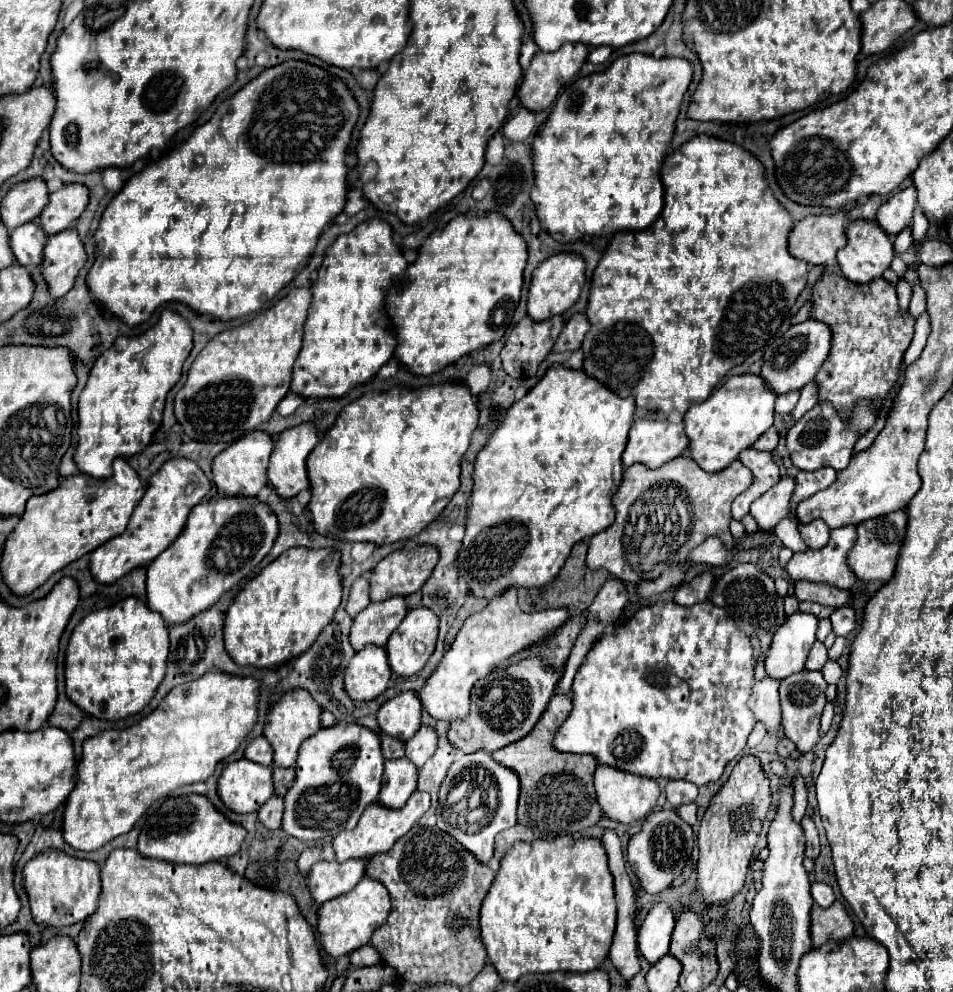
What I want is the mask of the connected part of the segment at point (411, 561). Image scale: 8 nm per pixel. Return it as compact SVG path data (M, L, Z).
M417 546L413 550L395 550L391 552L387 558L383 558L371 572L371 600L373 602L383 602L387 598L393 598L393 596L409 596L413 592L417 592L425 580L431 576L435 564L439 560L439 552L435 546Z

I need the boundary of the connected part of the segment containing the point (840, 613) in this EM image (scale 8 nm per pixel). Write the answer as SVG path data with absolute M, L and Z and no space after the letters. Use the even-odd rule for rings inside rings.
M837 608L829 620L837 636L847 636L855 628L855 612L851 608Z

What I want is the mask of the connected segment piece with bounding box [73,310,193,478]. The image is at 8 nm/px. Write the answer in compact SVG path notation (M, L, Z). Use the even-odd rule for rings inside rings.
M165 310L159 322L149 332L135 338L117 338L115 344L95 360L89 372L89 380L79 396L79 430L77 430L79 444L75 448L73 460L81 474L87 474L91 478L107 478L111 476L111 464L115 458L131 458L151 442L151 436L161 426L165 396L181 378L181 368L191 348L193 348L191 326L179 314ZM137 352L145 352L145 356L137 360L135 358Z

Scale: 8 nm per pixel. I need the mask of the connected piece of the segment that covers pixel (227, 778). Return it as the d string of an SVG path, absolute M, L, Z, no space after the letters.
M247 758L229 762L217 782L217 794L231 812L257 812L273 796L271 776L269 766L255 764Z

